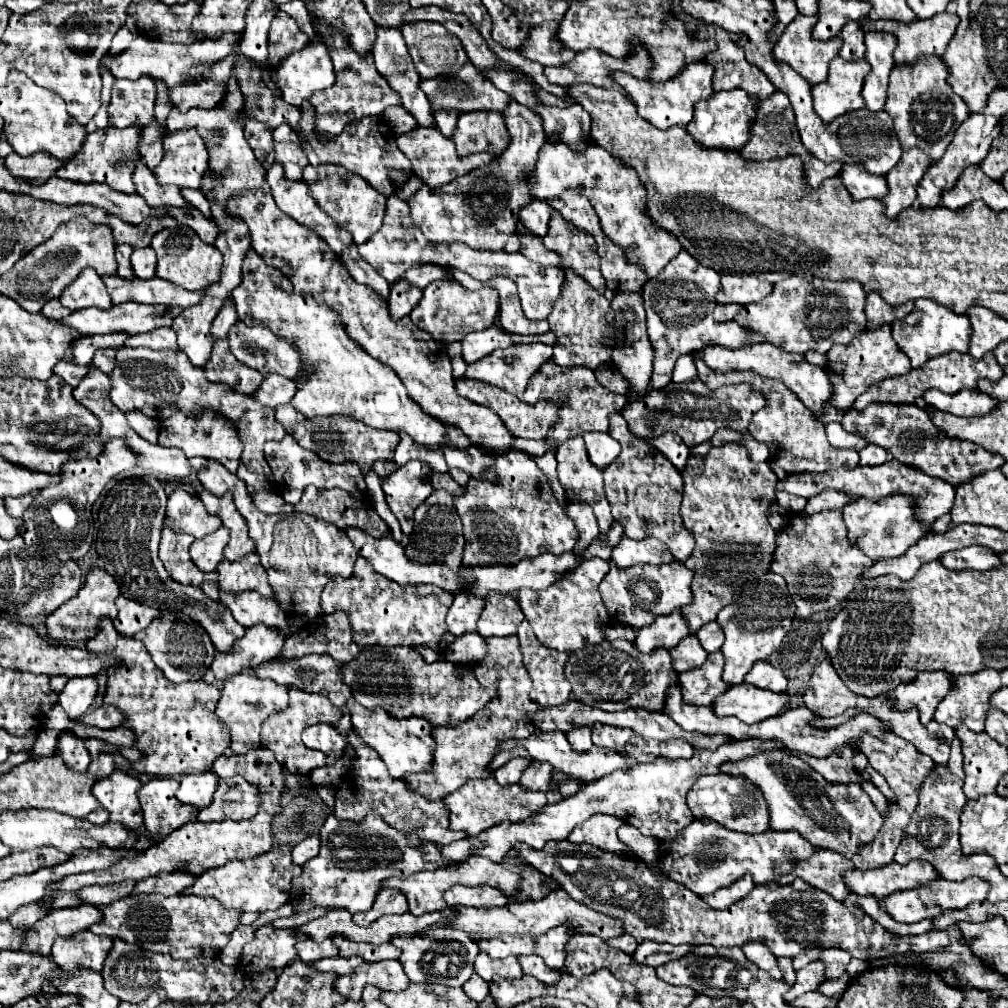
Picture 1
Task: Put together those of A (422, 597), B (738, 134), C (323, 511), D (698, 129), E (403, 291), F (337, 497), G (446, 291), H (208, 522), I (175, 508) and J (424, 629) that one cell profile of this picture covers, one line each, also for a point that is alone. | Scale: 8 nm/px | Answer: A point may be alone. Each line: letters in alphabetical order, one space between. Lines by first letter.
A J
B D
C F
E
G
H I

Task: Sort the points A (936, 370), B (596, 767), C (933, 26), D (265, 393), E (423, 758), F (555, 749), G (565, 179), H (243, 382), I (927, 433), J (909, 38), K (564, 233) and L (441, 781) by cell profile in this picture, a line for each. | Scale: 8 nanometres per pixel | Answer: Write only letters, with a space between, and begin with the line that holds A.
A
B F
C J
D
E
G
H
I
K
L

